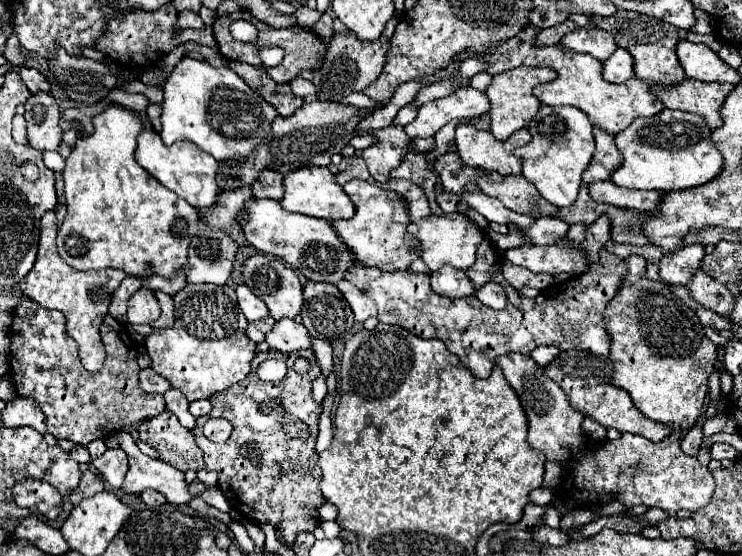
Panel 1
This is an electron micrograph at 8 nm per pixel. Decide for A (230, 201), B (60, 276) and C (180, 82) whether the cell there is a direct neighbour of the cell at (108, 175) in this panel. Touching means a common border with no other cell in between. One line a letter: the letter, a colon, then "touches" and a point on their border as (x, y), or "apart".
A: touches (199, 216)
B: touches (77, 269)
C: apart

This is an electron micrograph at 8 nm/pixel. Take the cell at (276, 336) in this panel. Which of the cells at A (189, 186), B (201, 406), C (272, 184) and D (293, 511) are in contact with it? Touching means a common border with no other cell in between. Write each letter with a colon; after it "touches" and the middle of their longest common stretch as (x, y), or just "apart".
A: apart
B: apart
C: apart
D: touches (283, 351)

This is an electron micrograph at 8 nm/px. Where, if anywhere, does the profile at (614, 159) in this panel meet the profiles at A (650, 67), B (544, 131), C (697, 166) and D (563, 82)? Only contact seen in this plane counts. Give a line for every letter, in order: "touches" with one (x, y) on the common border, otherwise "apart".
A: apart
B: touches (591, 155)
C: touches (620, 155)
D: touches (604, 129)

